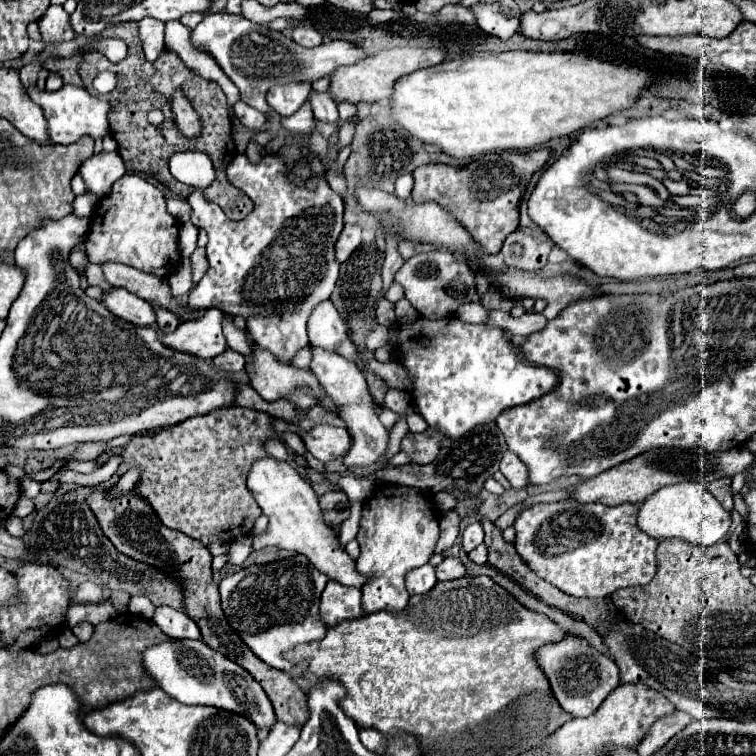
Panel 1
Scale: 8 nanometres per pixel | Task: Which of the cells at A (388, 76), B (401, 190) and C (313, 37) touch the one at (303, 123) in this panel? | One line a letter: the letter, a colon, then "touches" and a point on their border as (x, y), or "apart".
A: apart
B: apart
C: apart

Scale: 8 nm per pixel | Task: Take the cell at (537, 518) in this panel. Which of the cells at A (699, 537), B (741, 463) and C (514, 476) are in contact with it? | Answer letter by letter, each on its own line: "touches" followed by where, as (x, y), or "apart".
A: touches (641, 528)
B: touches (603, 503)
C: apart

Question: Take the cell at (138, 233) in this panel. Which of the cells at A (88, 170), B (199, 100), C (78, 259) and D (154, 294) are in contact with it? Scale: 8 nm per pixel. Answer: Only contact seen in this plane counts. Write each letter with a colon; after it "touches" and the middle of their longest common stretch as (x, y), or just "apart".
A: touches (113, 183)
B: touches (137, 173)
C: touches (86, 255)
D: touches (135, 268)

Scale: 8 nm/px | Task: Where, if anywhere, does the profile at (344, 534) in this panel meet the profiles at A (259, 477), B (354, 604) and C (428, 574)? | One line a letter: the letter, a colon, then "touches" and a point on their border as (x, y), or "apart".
A: touches (338, 540)
B: apart
C: apart

